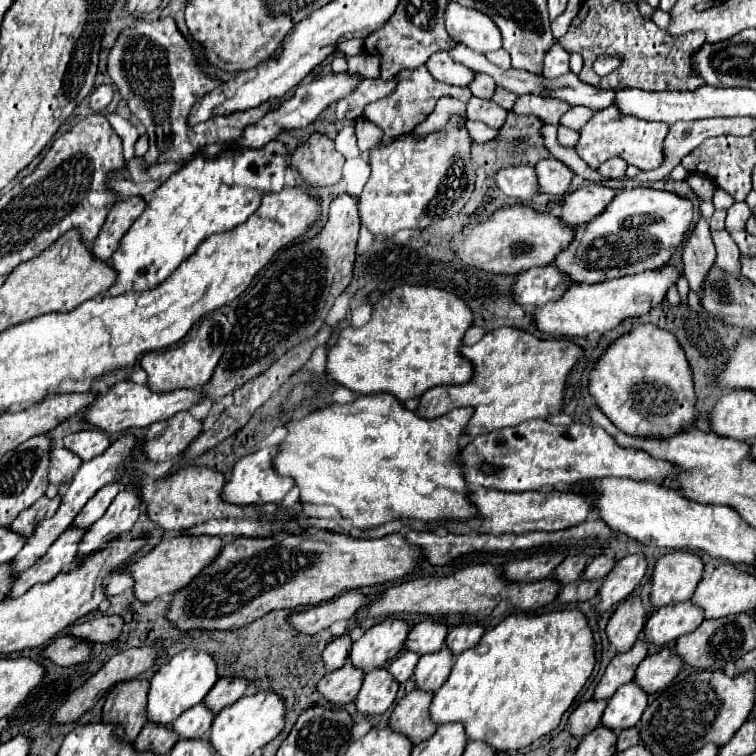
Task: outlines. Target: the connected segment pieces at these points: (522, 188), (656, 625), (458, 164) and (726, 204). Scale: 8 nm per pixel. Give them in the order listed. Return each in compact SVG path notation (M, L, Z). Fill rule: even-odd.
M514 166L500 170L496 174L496 184L506 196L516 200L532 202L540 194L538 176L532 166Z
M690 600L670 604L648 616L642 640L652 646L666 646L670 642L676 642L680 636L694 632L702 620L702 610Z
M452 118L442 132L434 132L426 138L410 138L410 136L396 138L394 142L388 142L380 148L376 146L370 152L372 174L360 196L360 218L364 228L368 228L374 236L382 234L386 238L392 238L402 228L422 230L434 224L436 220L458 212L468 202L474 190L476 172L470 160L470 134L464 128L464 122L466 118Z
M718 190L716 194L714 194L714 206L716 206L716 210L728 210L732 204L735 203L734 198L728 194L728 192L724 192L724 190Z

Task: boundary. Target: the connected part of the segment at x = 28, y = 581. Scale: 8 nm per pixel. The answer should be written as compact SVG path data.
M70 524L64 530L64 534L58 536L58 540L48 548L46 556L42 556L42 560L38 560L38 564L34 564L34 568L28 568L26 572L22 572L22 576L18 576L10 596L20 596L34 584L38 584L38 582L46 584L62 570L68 570L74 562L74 556L78 554L78 540L85 536L88 530L89 528Z

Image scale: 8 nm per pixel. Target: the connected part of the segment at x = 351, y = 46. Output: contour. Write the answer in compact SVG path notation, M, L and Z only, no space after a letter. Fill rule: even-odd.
M358 38L348 40L348 42L344 42L344 46L338 46L338 50L344 54L360 54L360 52L364 52L364 40L358 40Z

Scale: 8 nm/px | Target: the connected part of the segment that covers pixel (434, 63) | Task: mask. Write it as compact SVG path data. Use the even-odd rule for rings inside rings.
M434 52L434 56L430 56L430 60L426 62L426 68L438 82L444 84L468 86L468 82L472 80L472 70L464 64L454 62L448 52Z

